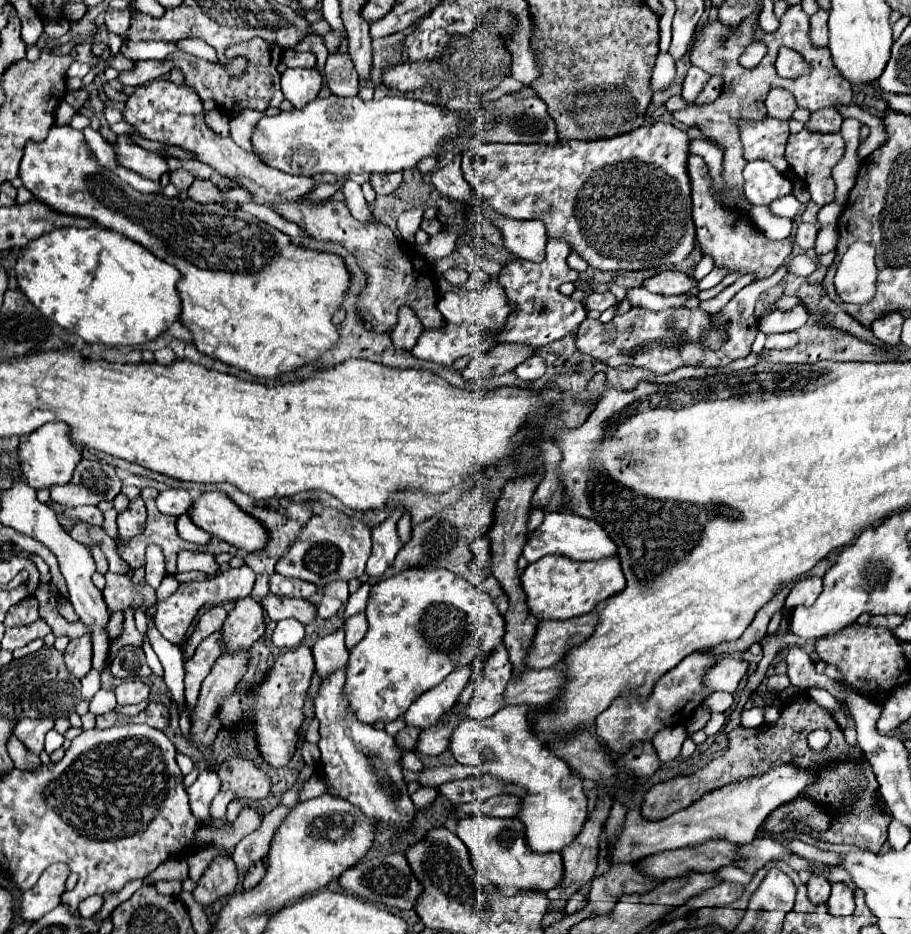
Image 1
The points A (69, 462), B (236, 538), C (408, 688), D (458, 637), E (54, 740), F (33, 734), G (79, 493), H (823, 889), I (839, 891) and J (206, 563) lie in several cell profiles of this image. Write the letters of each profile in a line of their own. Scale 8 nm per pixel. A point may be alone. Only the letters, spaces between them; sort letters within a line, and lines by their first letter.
A
B
C D
E
F
G
H
I
J

